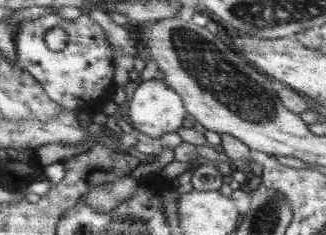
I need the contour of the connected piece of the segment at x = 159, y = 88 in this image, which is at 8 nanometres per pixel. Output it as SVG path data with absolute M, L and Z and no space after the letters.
M156 79L143 82L130 98L126 119L134 133L159 138L182 126L185 102L176 89Z

